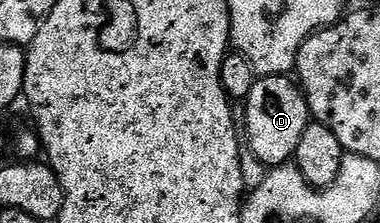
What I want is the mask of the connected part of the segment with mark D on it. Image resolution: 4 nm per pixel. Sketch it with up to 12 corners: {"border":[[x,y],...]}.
{"border":[[287,75],[256,78],[245,143],[260,164],[294,160],[309,122]]}

